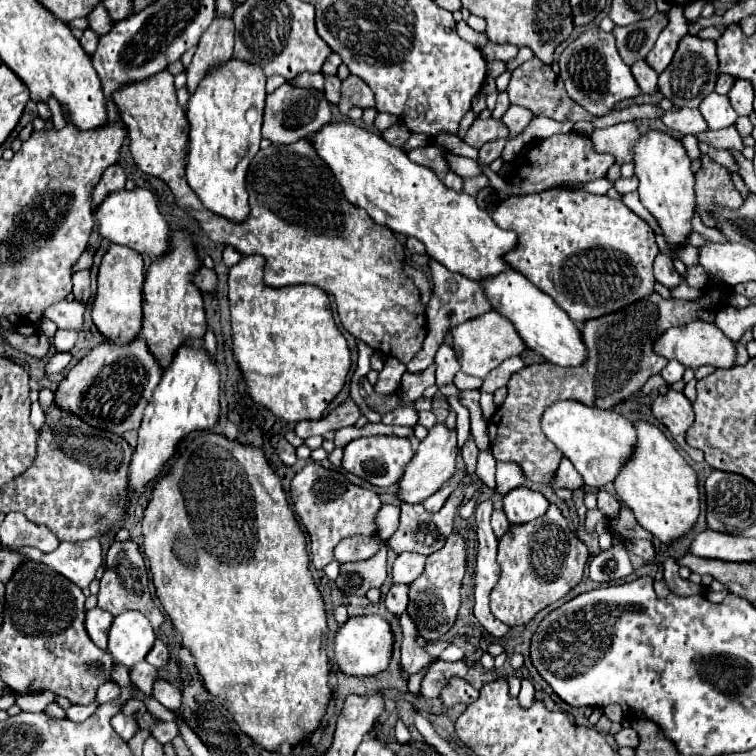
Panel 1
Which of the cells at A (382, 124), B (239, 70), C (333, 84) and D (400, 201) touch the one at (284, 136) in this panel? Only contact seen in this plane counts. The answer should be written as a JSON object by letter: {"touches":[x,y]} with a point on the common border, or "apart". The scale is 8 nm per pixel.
{"A":"apart","B":{"touches":[263,116]},"C":{"touches":[327,97]},"D":{"touches":[319,129]}}

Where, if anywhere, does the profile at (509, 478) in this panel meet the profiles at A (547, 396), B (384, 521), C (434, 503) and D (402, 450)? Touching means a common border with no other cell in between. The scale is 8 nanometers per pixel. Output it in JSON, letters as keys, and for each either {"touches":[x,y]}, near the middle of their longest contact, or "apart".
{"A":{"touches":[516,463]},"B":"apart","C":"apart","D":"apart"}

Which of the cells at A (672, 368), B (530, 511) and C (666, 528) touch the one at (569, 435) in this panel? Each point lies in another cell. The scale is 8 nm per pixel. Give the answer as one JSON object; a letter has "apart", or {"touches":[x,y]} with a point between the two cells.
{"A":"apart","B":"apart","C":{"touches":[631,453]}}

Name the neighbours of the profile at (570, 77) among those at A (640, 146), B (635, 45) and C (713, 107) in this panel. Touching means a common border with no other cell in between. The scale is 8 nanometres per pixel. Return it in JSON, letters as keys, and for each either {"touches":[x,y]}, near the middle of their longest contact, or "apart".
{"A":"apart","B":{"touches":[618,51]},"C":"apart"}

